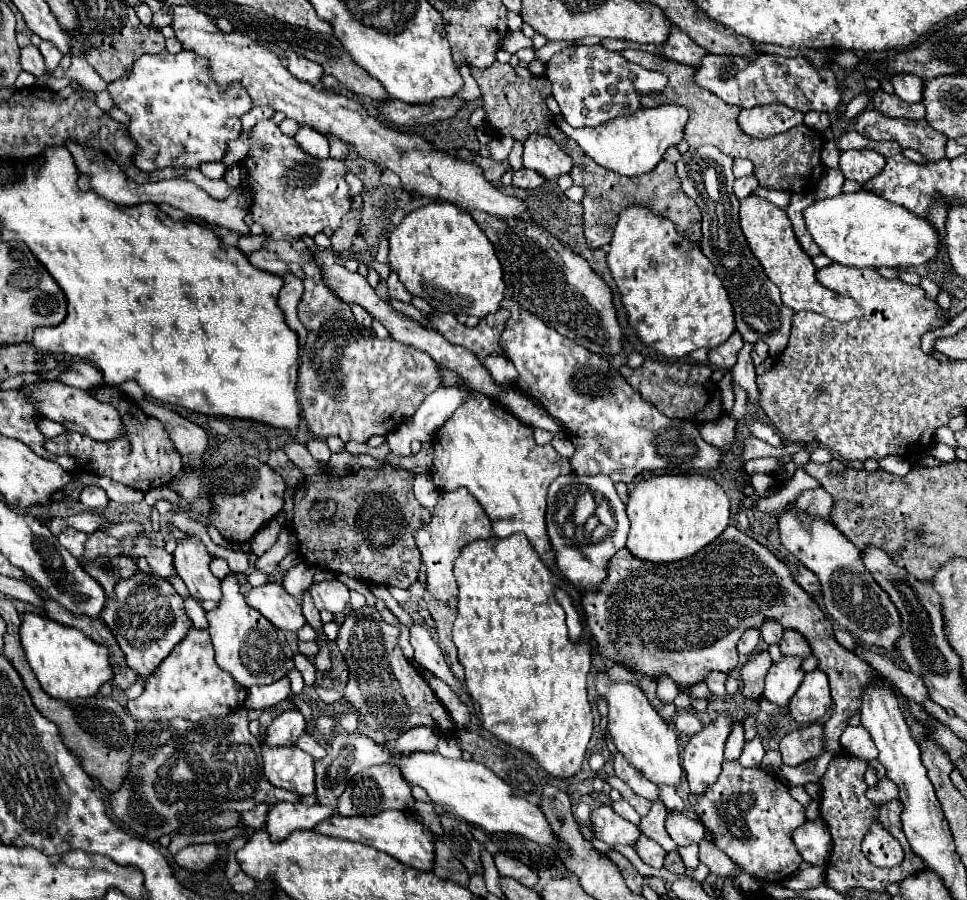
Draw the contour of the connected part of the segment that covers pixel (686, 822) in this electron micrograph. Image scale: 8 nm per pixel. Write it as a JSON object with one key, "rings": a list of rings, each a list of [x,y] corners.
{"rings":[[[671,814],[667,816],[665,820],[665,830],[669,832],[671,840],[677,842],[679,846],[689,846],[689,844],[699,844],[703,842],[701,840],[701,822],[699,820],[693,820],[685,814]]]}

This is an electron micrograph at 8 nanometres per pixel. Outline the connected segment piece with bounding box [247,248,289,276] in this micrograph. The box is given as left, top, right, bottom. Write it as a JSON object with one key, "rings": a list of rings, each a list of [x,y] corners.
{"rings":[[[261,248],[261,250],[255,250],[247,256],[247,260],[251,264],[257,264],[259,270],[265,270],[265,272],[271,272],[271,274],[277,274],[277,276],[283,276],[289,268],[283,260],[279,260],[279,256],[267,248]]]}

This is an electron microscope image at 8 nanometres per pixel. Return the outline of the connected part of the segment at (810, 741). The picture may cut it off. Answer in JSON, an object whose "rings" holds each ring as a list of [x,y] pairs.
{"rings":[[[807,724],[789,732],[781,738],[779,752],[787,766],[799,766],[807,760],[813,760],[825,752],[825,732],[823,724]]]}

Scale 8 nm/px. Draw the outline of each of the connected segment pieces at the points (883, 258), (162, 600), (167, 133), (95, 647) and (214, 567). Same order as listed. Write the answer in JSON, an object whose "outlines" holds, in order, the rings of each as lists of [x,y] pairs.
{"outlines":[[[[869,190],[817,200],[803,214],[807,230],[823,254],[845,266],[919,266],[933,260],[941,248],[941,236],[927,218],[917,216],[899,204],[891,204]]],[[[141,570],[131,578],[117,582],[115,598],[117,600],[107,600],[101,618],[125,652],[127,664],[137,670],[139,676],[149,676],[193,626],[191,618],[185,612],[183,598],[173,590],[169,580],[157,576],[155,572],[145,574]]],[[[193,52],[145,54],[125,80],[109,84],[109,94],[131,118],[127,130],[137,140],[135,166],[143,172],[167,166],[199,168],[201,162],[219,162],[225,156],[227,142],[241,134],[241,114],[253,108],[241,88],[217,92],[209,72],[205,72],[205,60],[197,60]]],[[[25,614],[21,624],[21,644],[27,660],[41,682],[41,688],[57,700],[91,698],[99,694],[99,688],[113,680],[115,672],[109,660],[109,650],[101,644],[93,644],[85,634],[69,626],[61,626],[55,620],[39,614]]],[[[213,558],[213,560],[211,560],[211,572],[221,580],[221,578],[225,578],[231,570],[229,570],[229,566],[227,566],[227,560],[223,560],[223,558]]]]}

